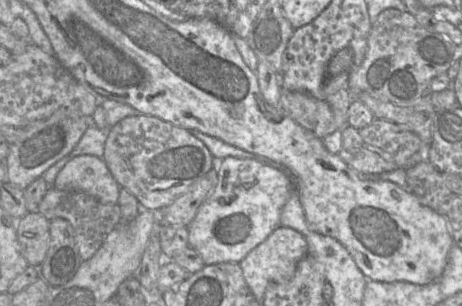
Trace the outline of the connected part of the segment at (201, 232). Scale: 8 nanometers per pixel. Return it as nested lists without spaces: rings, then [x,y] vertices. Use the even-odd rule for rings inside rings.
[[[226,157],[217,164],[217,184],[210,196],[201,204],[194,219],[187,226],[189,247],[196,250],[205,265],[221,262],[240,263],[244,257],[280,226],[282,208],[295,190],[290,174],[282,167],[275,167],[254,158]]]

